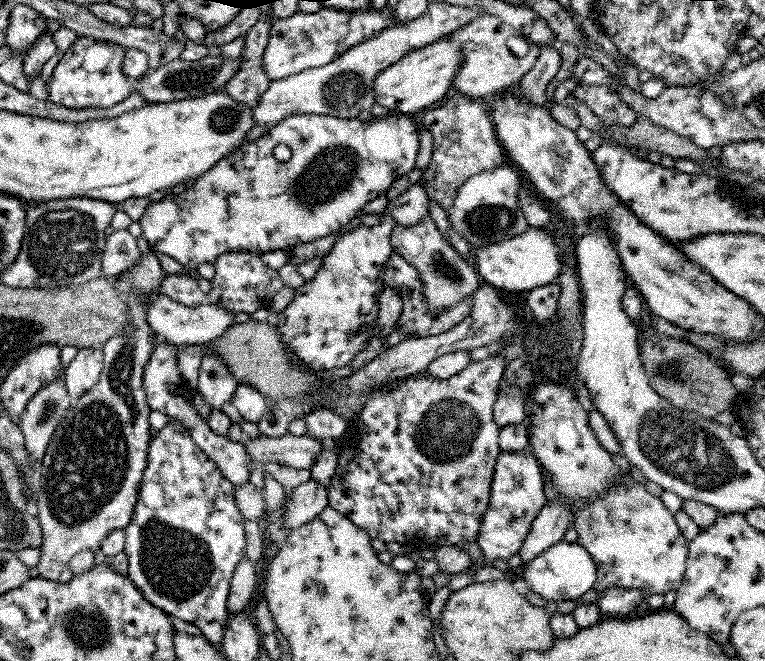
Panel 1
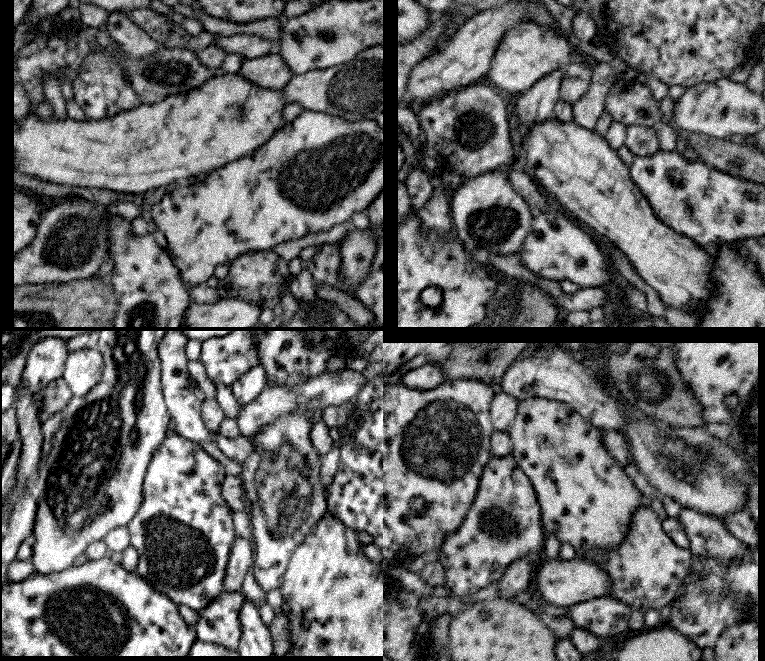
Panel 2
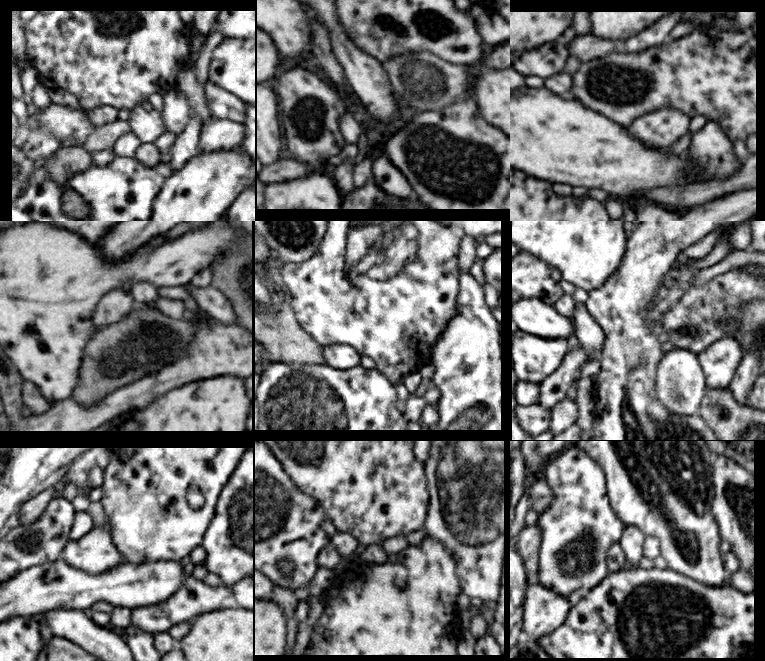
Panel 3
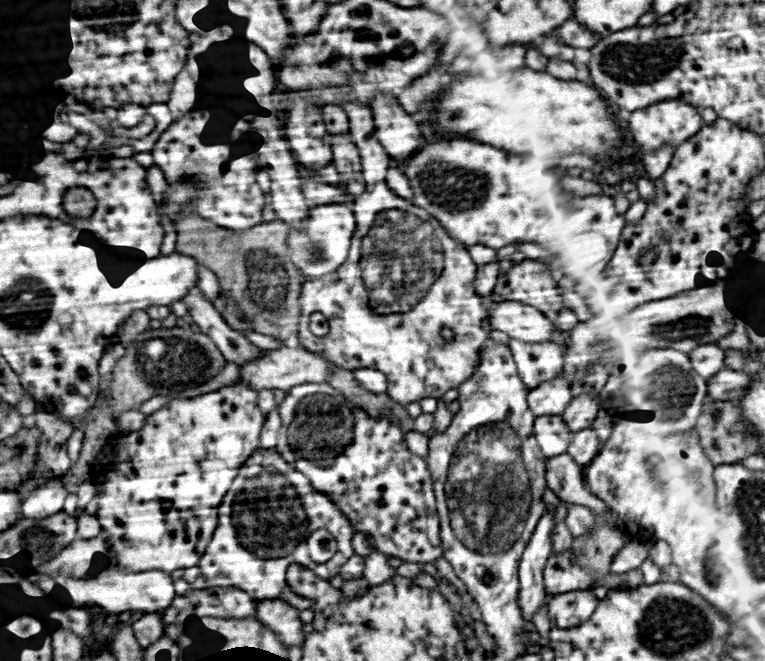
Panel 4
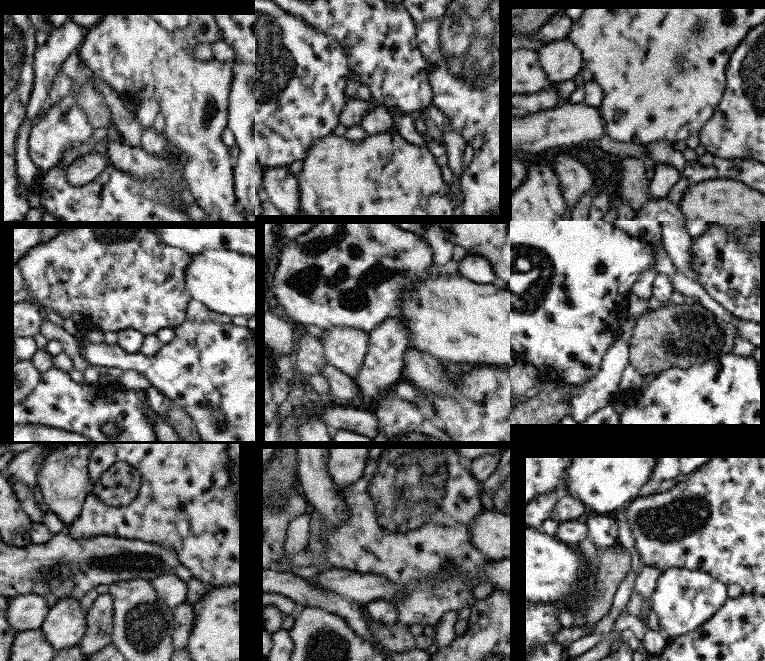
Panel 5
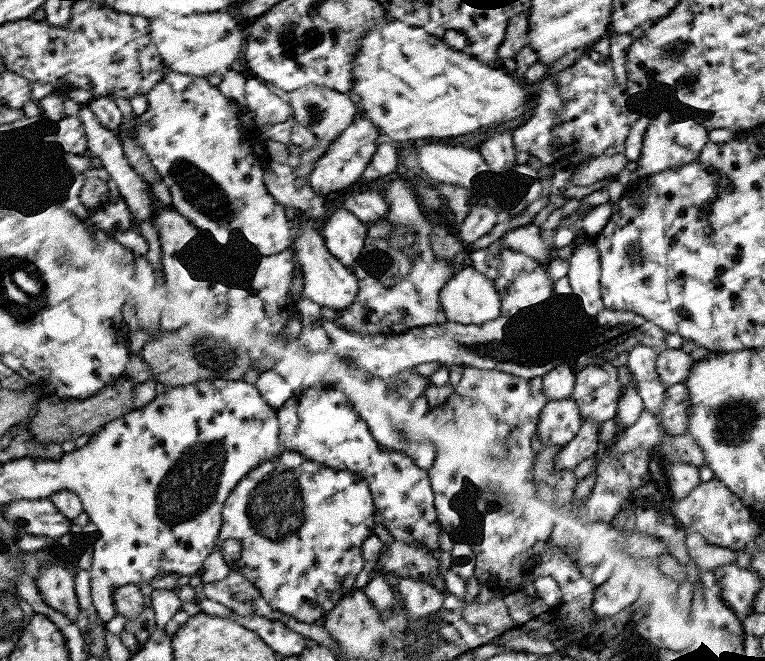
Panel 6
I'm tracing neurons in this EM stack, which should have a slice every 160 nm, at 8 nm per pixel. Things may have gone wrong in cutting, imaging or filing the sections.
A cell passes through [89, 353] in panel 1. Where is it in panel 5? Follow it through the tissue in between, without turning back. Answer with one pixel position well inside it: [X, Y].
[142, 625]

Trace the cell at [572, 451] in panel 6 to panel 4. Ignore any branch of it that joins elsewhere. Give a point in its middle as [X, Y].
[531, 593]

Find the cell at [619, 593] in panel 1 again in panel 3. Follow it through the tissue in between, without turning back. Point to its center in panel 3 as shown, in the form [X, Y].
[196, 597]

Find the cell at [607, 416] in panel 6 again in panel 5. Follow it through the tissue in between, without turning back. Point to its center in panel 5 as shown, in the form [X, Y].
[65, 622]

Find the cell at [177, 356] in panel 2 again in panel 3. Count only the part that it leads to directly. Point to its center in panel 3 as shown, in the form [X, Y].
[590, 334]

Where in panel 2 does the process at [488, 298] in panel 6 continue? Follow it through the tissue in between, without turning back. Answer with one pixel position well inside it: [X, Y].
[231, 319]

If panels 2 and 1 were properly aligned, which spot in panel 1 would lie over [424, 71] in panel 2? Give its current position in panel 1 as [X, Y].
[409, 75]

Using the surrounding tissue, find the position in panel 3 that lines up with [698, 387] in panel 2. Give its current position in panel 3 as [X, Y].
[55, 364]

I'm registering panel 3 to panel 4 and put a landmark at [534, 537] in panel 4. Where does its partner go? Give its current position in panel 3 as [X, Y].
[519, 527]

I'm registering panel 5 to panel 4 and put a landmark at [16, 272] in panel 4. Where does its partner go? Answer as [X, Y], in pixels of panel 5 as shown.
[517, 249]

